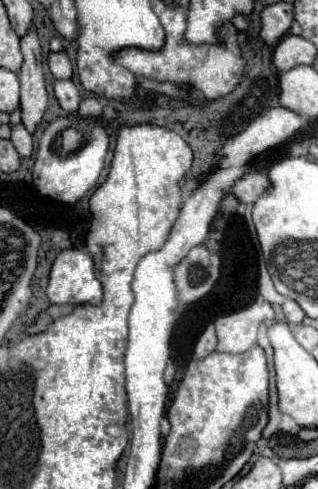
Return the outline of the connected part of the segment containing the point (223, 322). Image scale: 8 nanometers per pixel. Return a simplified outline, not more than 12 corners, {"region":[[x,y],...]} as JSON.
{"region":[[252,303],[216,319],[218,347],[244,353],[258,327],[274,319],[268,303]]}

